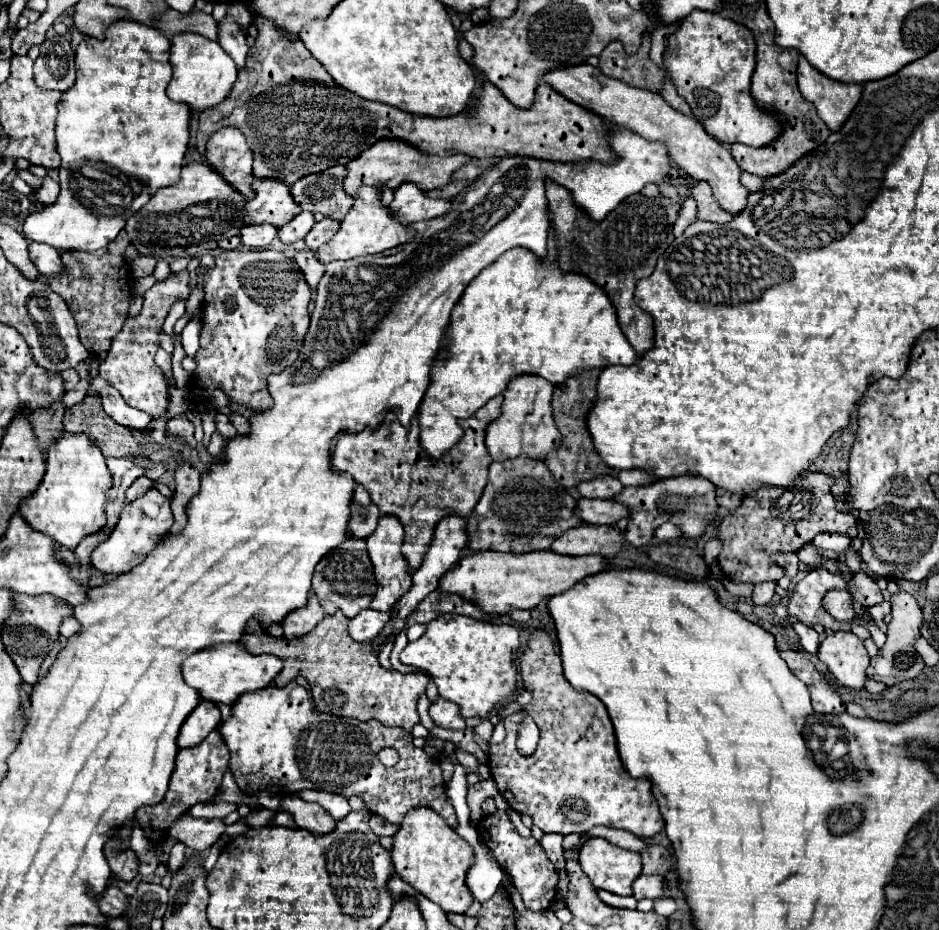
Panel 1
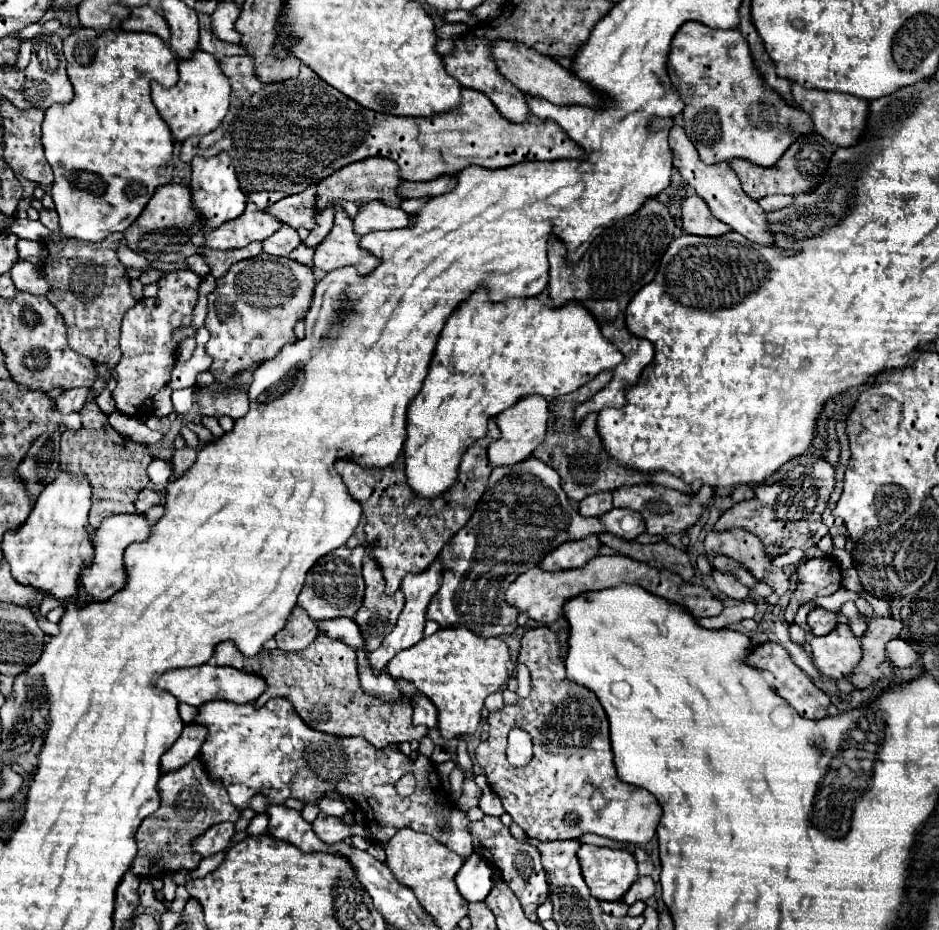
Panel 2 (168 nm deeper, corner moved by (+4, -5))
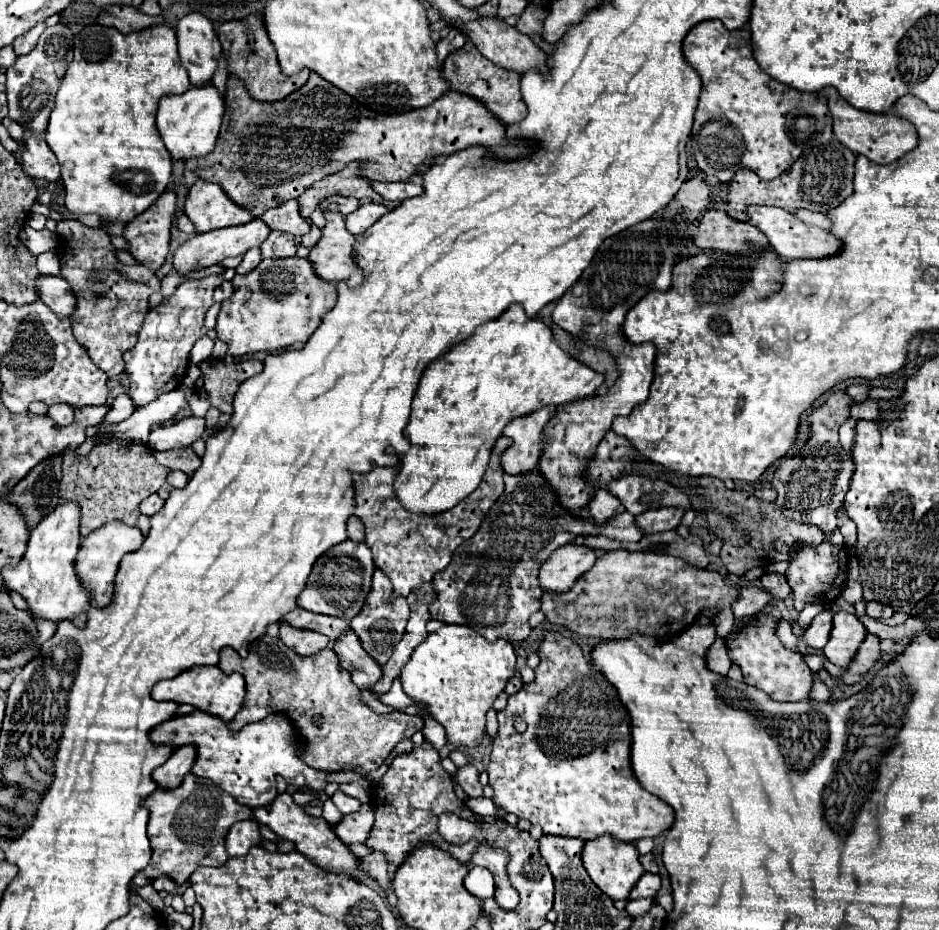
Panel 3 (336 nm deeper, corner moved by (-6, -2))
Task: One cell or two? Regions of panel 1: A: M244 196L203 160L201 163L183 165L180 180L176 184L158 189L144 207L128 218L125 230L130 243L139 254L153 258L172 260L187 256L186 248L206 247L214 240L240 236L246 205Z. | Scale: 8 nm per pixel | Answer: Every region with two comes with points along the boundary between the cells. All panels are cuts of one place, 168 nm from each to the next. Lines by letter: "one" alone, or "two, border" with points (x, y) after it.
A: one

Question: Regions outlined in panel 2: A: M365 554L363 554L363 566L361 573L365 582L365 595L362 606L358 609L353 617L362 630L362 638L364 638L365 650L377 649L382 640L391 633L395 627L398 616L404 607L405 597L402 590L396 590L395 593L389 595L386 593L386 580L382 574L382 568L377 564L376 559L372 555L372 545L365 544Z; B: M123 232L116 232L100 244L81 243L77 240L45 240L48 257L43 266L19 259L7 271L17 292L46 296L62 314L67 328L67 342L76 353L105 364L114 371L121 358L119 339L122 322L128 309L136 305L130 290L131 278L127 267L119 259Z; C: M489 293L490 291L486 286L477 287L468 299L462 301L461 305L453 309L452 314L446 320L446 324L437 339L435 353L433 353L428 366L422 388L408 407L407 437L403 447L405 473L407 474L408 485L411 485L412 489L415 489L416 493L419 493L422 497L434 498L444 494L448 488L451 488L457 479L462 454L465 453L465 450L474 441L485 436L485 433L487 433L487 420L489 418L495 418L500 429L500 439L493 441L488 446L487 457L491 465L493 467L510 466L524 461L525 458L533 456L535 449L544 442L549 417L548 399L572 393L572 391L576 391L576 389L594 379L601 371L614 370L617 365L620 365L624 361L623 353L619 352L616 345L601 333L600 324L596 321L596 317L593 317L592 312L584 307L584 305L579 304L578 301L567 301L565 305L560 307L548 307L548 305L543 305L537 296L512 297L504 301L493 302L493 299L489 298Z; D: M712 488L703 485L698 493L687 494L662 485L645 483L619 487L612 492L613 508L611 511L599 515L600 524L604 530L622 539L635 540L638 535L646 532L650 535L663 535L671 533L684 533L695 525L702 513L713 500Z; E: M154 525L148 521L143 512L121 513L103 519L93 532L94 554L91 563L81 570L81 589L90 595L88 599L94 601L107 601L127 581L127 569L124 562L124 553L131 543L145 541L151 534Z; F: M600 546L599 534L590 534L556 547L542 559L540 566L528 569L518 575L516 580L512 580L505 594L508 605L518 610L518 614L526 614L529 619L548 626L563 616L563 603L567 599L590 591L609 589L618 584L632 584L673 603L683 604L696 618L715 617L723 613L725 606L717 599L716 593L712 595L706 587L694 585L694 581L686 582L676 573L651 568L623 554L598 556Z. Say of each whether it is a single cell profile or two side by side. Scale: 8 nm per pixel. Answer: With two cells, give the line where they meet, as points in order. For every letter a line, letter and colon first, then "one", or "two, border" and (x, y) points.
A: one
B: two, border (43, 266), (41, 270), (48, 286), (46, 295)
C: two, border (547, 399), (541, 394), (525, 394), (517, 398), (495, 418)
D: two, border (613, 508), (627, 507), (635, 510), (642, 518), (645, 531)
E: one
F: two, border (597, 556), (593, 556), (583, 565), (576, 568), (545, 570), (538, 566)

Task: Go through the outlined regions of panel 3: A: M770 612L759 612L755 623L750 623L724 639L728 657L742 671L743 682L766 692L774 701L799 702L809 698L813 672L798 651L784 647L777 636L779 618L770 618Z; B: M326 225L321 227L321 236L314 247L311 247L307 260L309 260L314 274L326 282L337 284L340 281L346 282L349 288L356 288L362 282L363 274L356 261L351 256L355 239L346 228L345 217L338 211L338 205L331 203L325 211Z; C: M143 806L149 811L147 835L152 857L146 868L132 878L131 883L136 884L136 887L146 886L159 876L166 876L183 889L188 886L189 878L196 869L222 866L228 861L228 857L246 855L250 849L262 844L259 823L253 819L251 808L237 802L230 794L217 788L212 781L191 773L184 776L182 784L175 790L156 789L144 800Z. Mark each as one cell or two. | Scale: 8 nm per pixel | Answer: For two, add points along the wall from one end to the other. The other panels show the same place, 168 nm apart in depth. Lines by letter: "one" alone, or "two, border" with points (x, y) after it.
A: one
B: one
C: two, border (252, 819), (237, 821), (225, 835), (224, 845), (229, 856)

